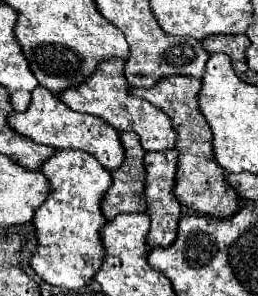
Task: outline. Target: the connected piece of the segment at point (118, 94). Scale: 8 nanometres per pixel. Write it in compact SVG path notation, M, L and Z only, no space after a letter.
M119 58L109 60L107 64L99 66L99 70L87 82L83 82L83 86L71 88L71 90L57 94L57 96L71 110L105 118L117 130L133 130L141 138L141 146L147 152L155 152L155 150L163 152L163 150L175 148L177 132L173 128L171 118L167 118L167 114L163 110L151 106L147 100L141 100L141 98L135 98L133 94L129 94L129 84L127 84L123 66L125 66L125 60L119 60Z

